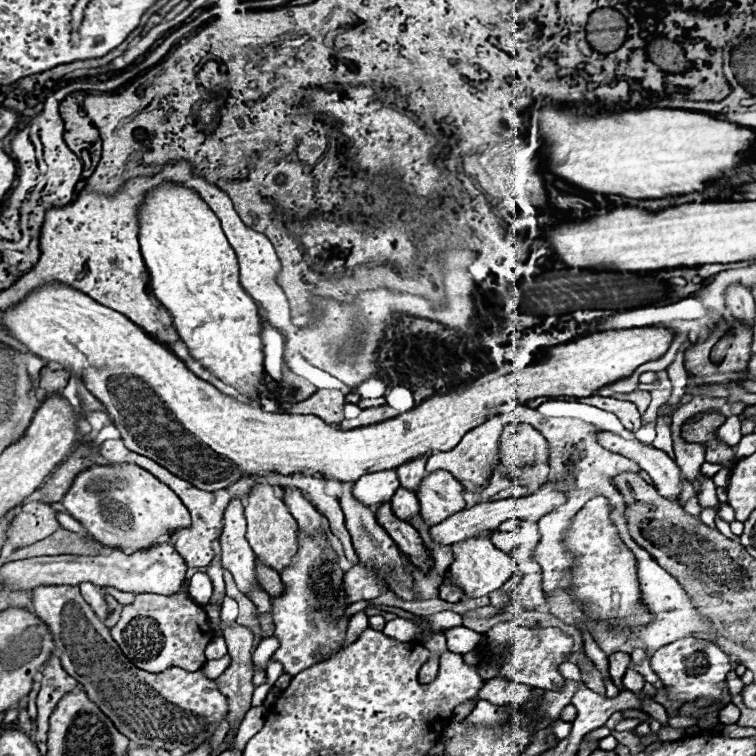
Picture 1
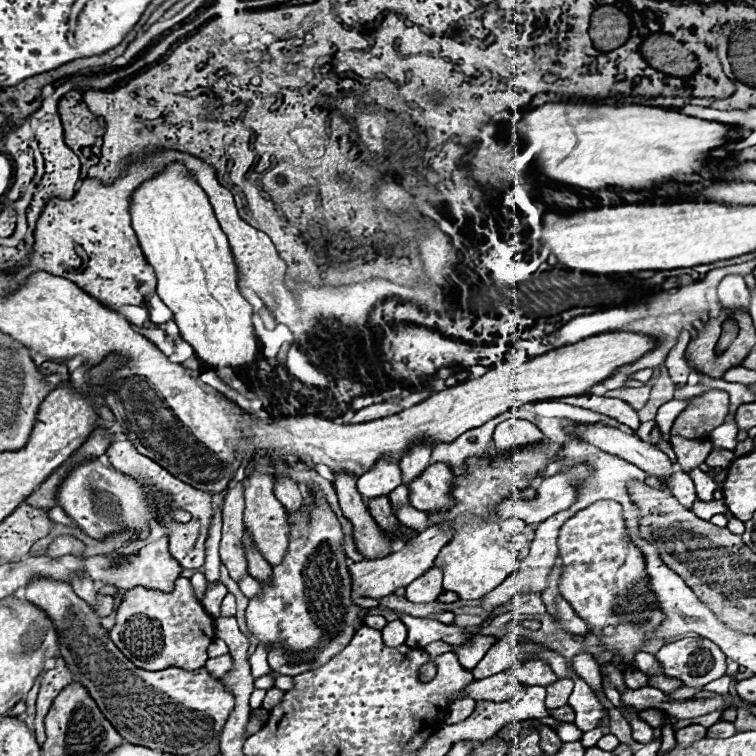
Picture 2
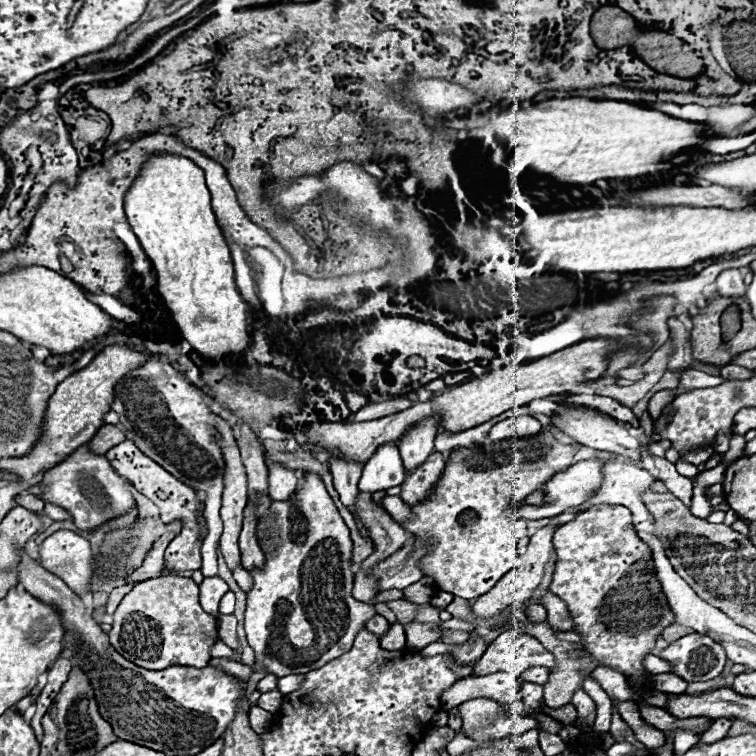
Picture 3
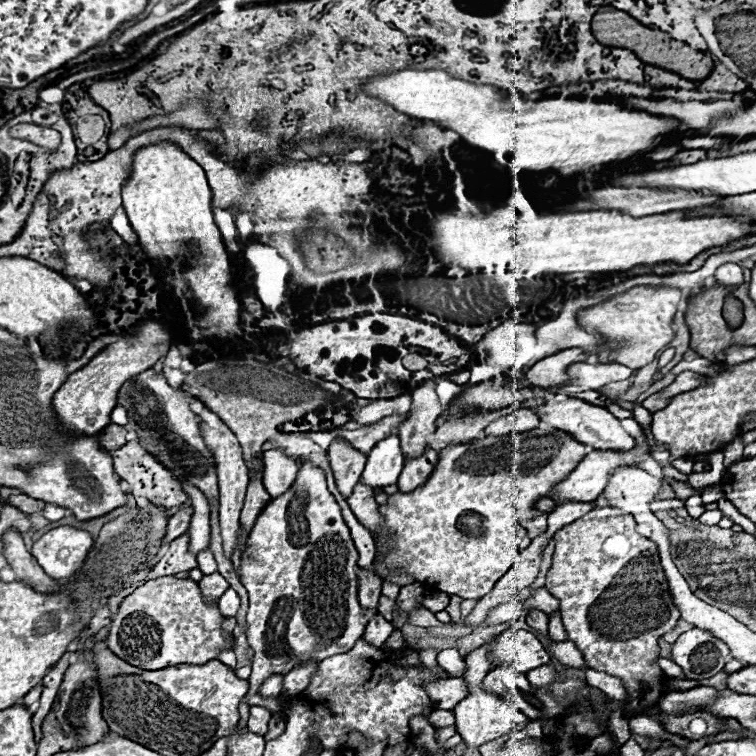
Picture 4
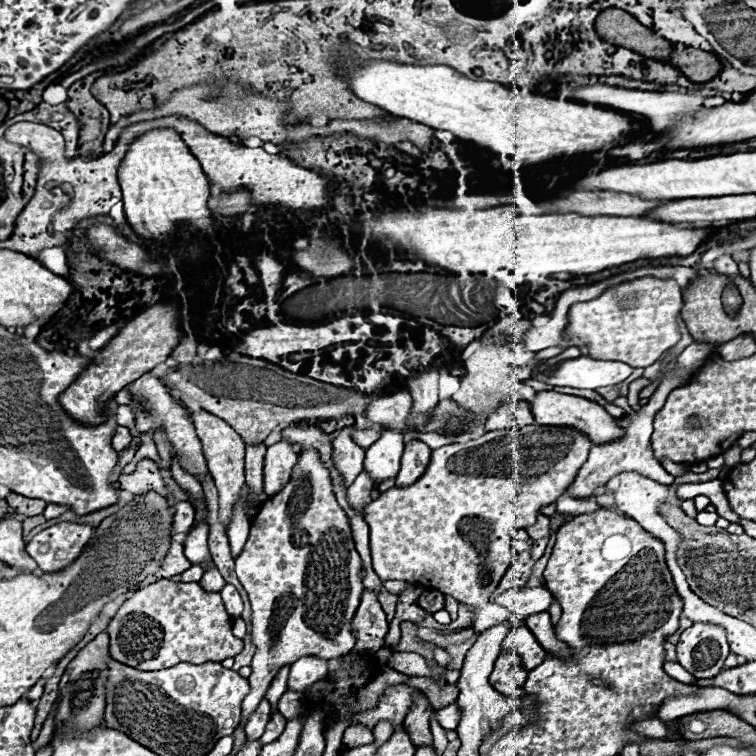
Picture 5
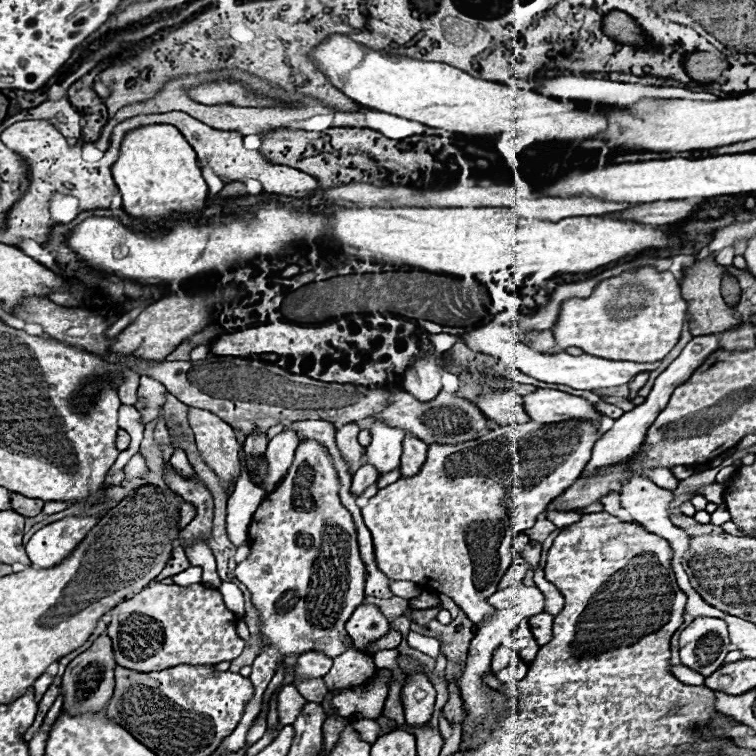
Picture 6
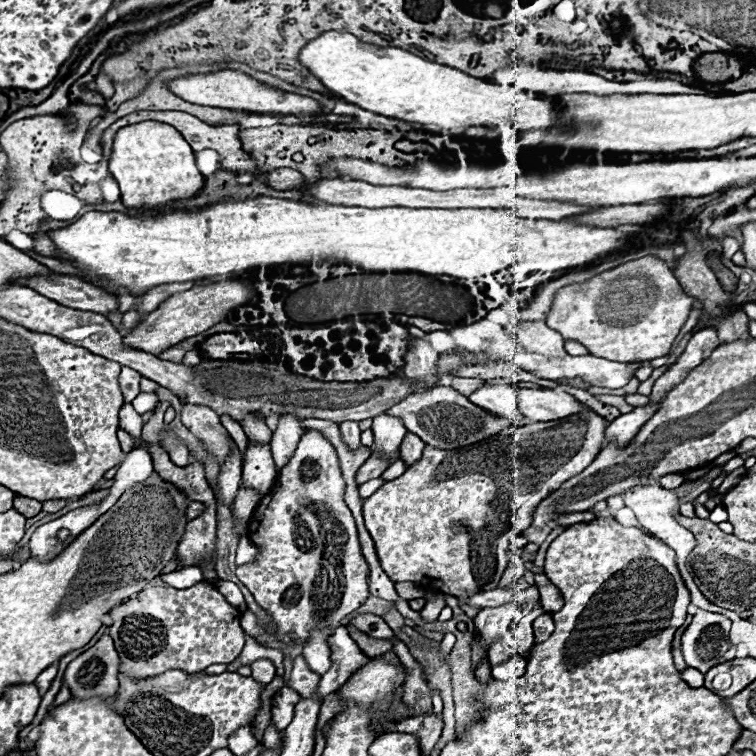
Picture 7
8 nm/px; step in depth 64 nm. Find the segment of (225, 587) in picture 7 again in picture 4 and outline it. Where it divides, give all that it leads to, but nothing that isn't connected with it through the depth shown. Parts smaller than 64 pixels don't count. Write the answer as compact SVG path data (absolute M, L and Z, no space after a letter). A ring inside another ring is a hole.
M228 588L222 596L220 596L220 612L224 614L224 616L236 616L236 612L238 612L238 608L240 608L240 598L238 598L238 594L236 594L236 590L234 588Z

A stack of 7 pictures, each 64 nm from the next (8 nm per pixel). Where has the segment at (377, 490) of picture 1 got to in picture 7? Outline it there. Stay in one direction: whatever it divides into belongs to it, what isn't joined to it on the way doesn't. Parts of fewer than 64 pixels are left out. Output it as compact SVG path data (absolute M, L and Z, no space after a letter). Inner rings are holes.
M380 414L380 416L374 416L372 432L374 432L372 450L380 450L380 452L386 452L386 454L392 454L392 452L396 452L400 448L400 442L402 442L402 438L404 438L404 434L408 430L404 428L400 418L388 416L388 414Z

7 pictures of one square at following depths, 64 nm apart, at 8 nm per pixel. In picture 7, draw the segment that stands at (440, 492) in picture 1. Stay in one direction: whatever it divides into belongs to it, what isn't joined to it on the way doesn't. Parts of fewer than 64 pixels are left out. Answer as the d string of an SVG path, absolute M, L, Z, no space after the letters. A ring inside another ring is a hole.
M406 434L402 444L400 444L400 458L406 462L406 466L412 466L414 462L420 460L420 454L424 450L424 442L416 434Z

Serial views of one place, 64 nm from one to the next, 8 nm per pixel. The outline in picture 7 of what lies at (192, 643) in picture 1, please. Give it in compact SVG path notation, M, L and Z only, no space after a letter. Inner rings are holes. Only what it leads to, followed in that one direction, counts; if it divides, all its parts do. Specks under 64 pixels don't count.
M198 582L186 590L152 586L110 614L114 618L110 636L122 660L120 672L128 678L150 678L166 670L194 674L210 664L230 664L246 644L246 634L240 628L240 610L230 606L210 582Z

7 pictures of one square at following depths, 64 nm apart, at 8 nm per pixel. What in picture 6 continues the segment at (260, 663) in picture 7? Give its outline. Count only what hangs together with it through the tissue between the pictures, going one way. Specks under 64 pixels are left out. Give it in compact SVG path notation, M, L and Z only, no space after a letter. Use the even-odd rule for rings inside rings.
M302 440L280 486L262 500L252 516L248 528L252 552L244 562L238 562L234 574L250 590L260 612L260 634L266 648L252 664L254 698L218 752L240 752L248 746L246 734L260 714L262 694L284 656L322 650L334 658L346 650L342 644L344 624L366 598L366 566L358 552L354 520L342 506L338 490L340 480L328 450L316 440Z

